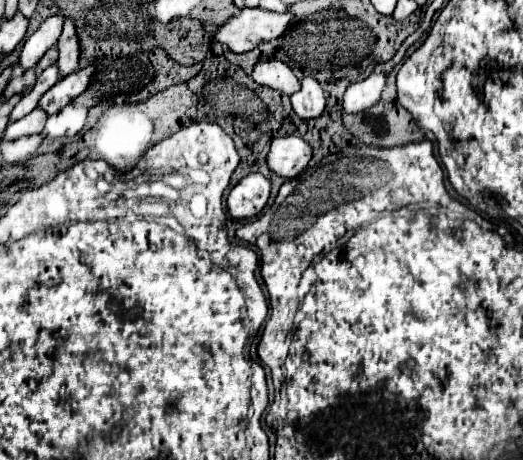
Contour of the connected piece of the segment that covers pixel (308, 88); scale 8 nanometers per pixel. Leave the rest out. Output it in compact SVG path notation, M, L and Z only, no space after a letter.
M312 77L302 79L302 89L298 93L294 93L290 97L290 101L292 101L292 109L296 111L296 115L304 121L320 117L326 107L324 91L322 91L320 83Z

